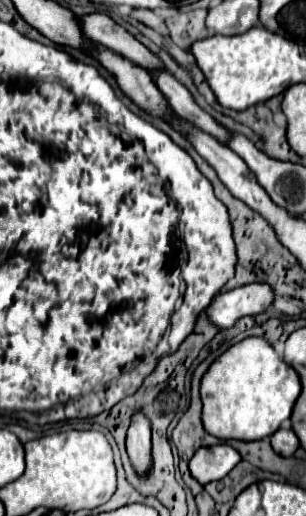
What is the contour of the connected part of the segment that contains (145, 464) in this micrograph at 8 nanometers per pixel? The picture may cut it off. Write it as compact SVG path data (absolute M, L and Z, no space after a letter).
M134 415L126 437L126 451L132 469L142 477L152 467L152 445L150 445L150 421L144 415Z

